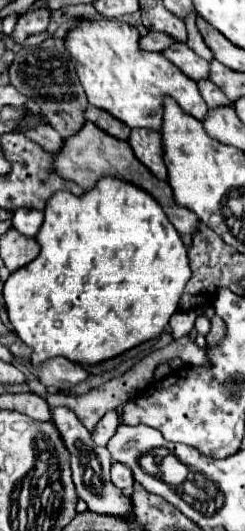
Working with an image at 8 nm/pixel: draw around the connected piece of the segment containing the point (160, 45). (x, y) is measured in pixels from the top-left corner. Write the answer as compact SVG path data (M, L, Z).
M149 31L145 37L141 37L141 47L147 51L163 51L173 43L175 43L175 39L161 31Z

